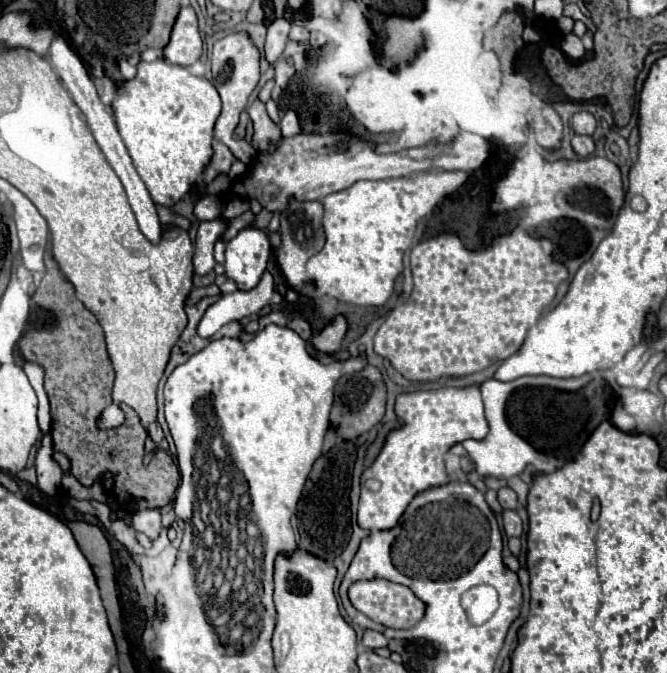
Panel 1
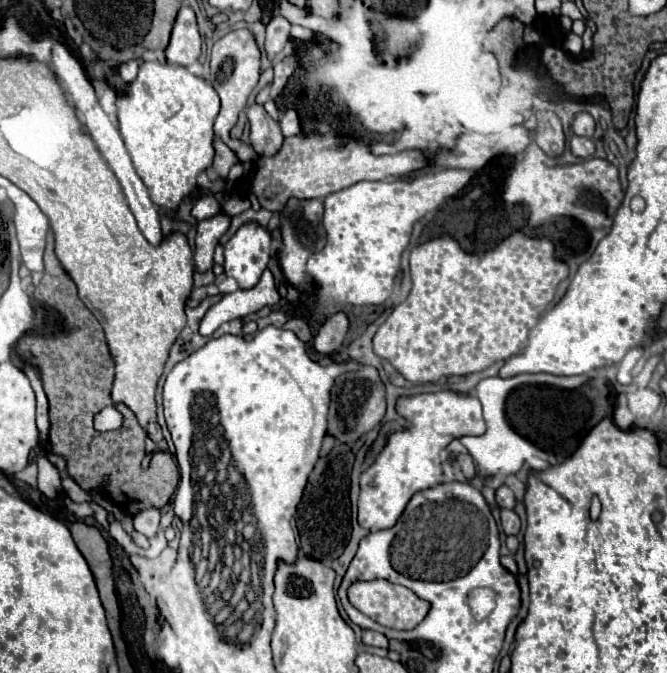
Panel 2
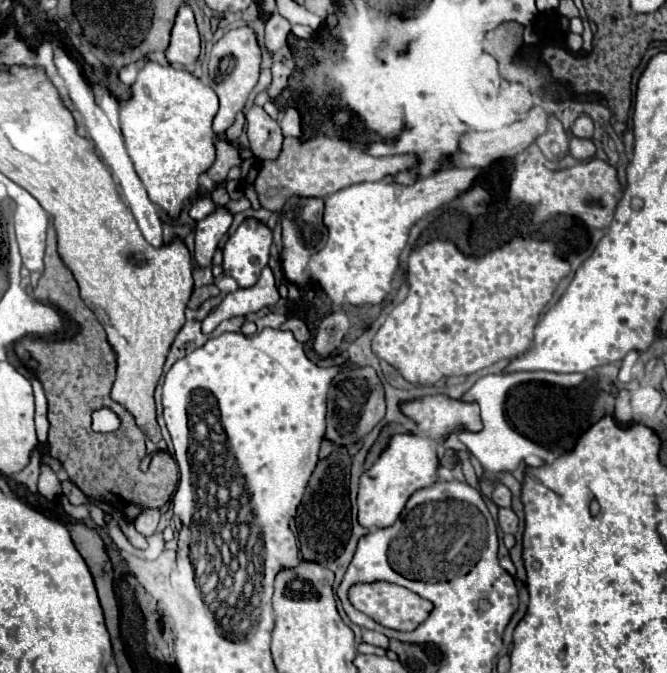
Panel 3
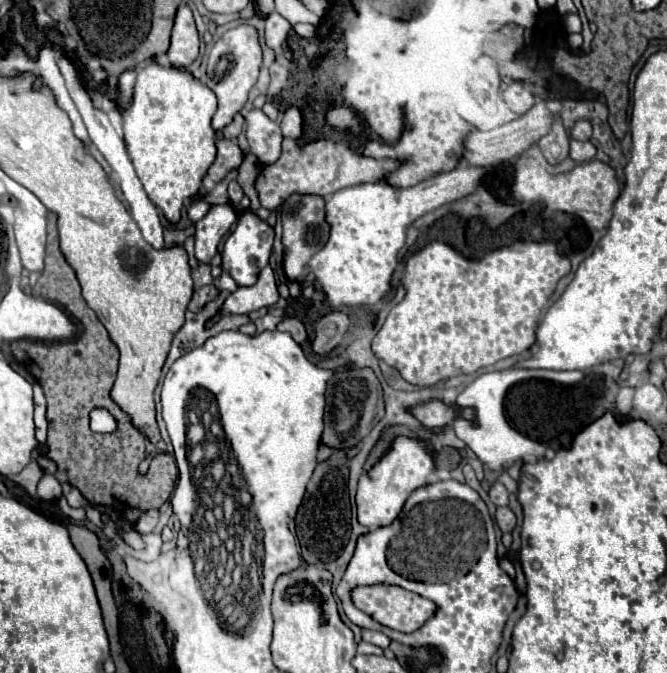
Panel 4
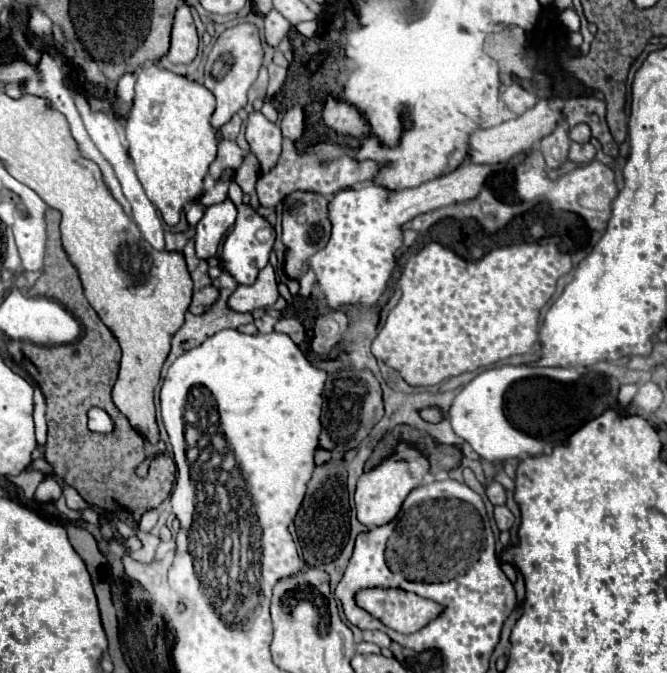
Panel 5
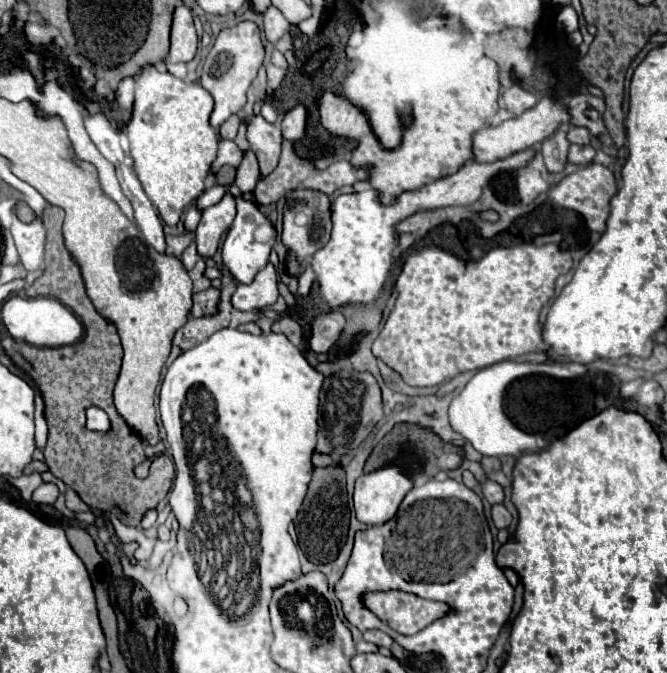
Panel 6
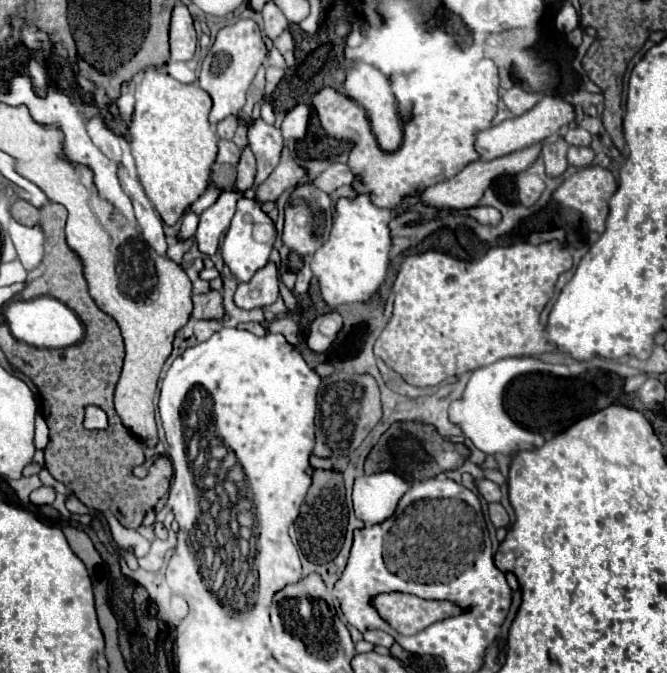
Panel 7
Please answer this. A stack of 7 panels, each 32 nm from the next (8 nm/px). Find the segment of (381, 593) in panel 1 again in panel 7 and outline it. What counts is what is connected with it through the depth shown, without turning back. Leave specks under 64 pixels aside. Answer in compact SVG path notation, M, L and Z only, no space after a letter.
M388 592L376 594L370 600L372 608L400 634L416 634L430 624L444 620L448 616L460 614L460 608L452 602L424 600L404 592Z

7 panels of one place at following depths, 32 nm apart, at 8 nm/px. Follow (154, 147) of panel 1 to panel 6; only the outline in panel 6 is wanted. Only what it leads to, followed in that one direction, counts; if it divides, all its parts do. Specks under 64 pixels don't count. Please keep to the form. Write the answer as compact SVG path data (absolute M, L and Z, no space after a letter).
M146 66L136 80L136 100L132 116L126 124L130 154L134 158L134 170L144 186L146 196L158 208L164 222L178 222L184 208L192 204L204 192L204 178L210 172L210 164L216 158L218 130L210 126L210 114L214 108L212 94L196 82L184 82L170 72L158 70L156 66Z

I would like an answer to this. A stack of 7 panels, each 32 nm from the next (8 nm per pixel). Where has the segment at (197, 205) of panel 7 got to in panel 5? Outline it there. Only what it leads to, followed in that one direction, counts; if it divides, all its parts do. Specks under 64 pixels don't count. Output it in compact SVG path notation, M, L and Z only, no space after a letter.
M220 180L216 182L216 186L210 190L210 192L204 192L200 196L200 202L204 206L212 206L212 204L220 204L228 198L228 180Z

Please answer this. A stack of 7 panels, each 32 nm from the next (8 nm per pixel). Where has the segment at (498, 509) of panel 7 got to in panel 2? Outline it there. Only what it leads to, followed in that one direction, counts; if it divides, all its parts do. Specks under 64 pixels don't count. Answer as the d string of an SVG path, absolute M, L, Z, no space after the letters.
M500 510L500 520L502 520L502 528L506 534L518 534L520 532L520 518L514 510Z

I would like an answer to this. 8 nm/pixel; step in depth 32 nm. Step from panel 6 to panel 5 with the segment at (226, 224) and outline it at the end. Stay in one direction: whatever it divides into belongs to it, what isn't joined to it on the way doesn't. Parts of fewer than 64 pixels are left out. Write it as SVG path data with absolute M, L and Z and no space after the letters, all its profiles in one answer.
M228 198L222 204L210 206L202 220L196 224L196 256L208 260L216 254L222 236L236 220L236 206Z

